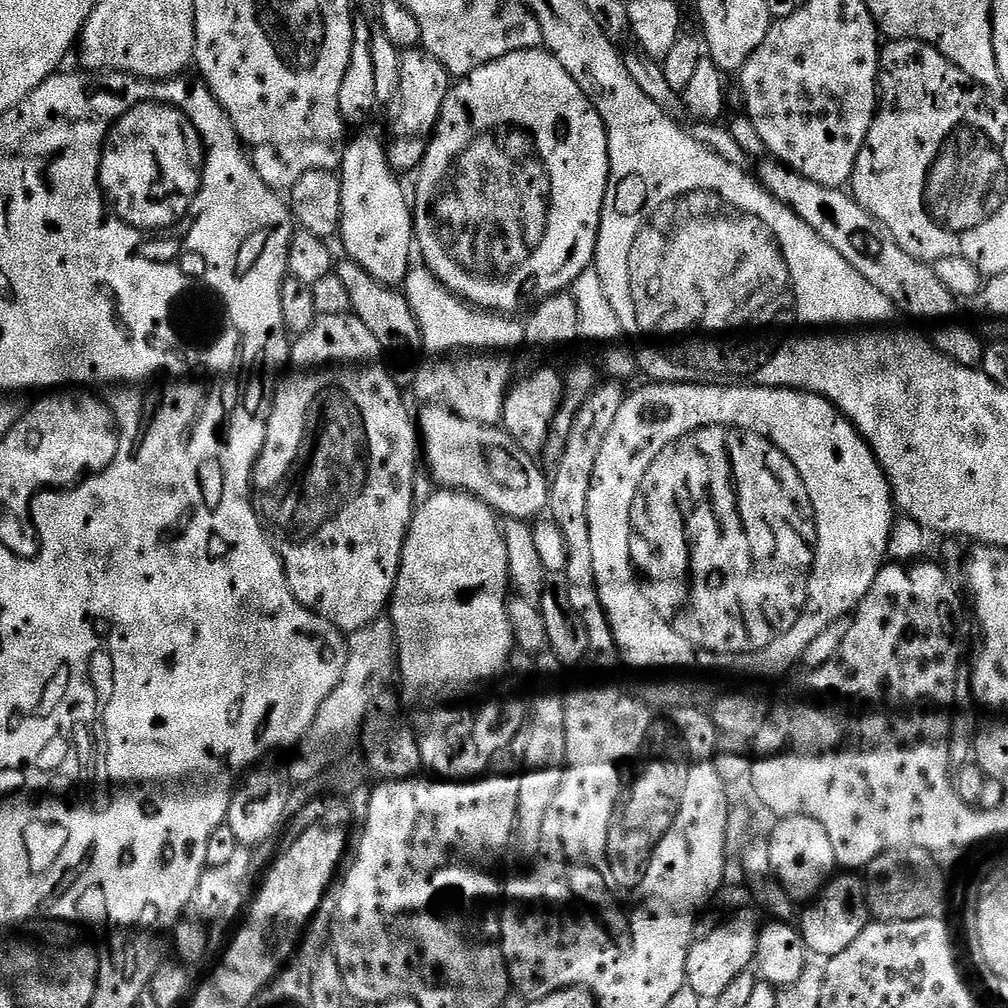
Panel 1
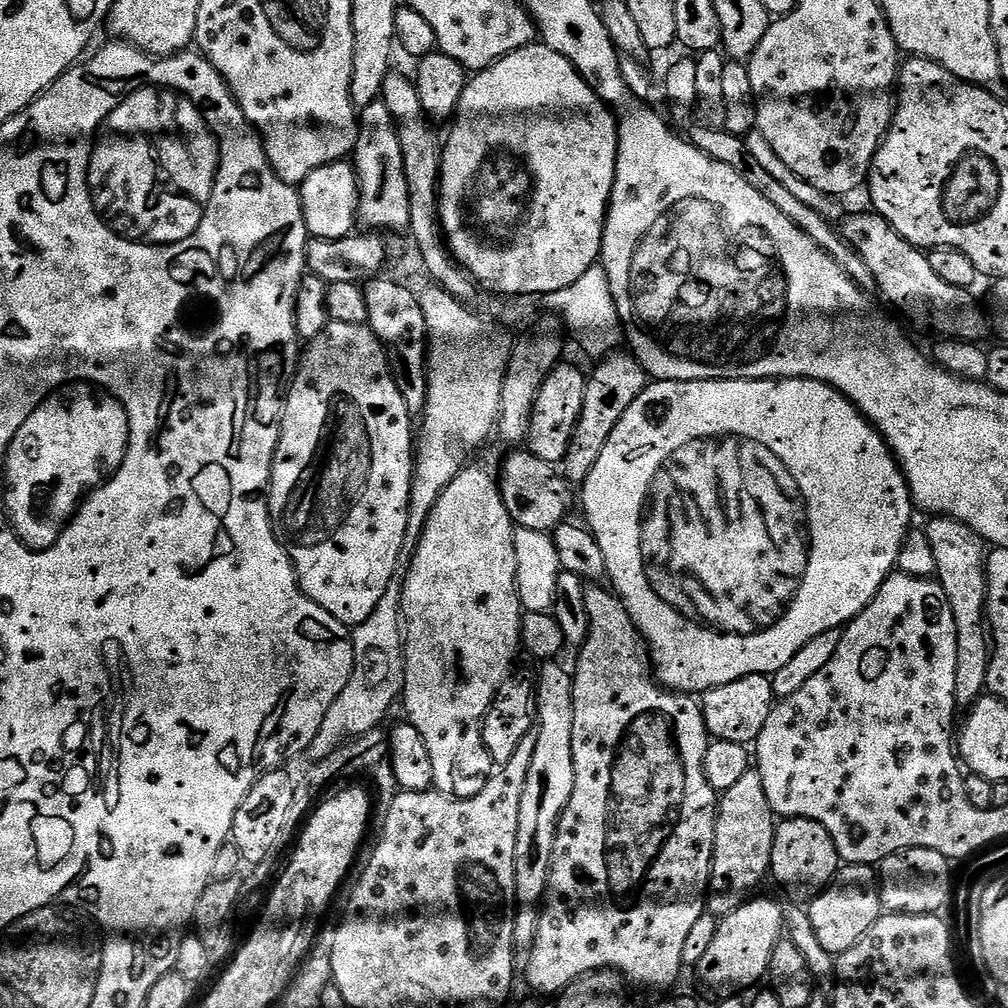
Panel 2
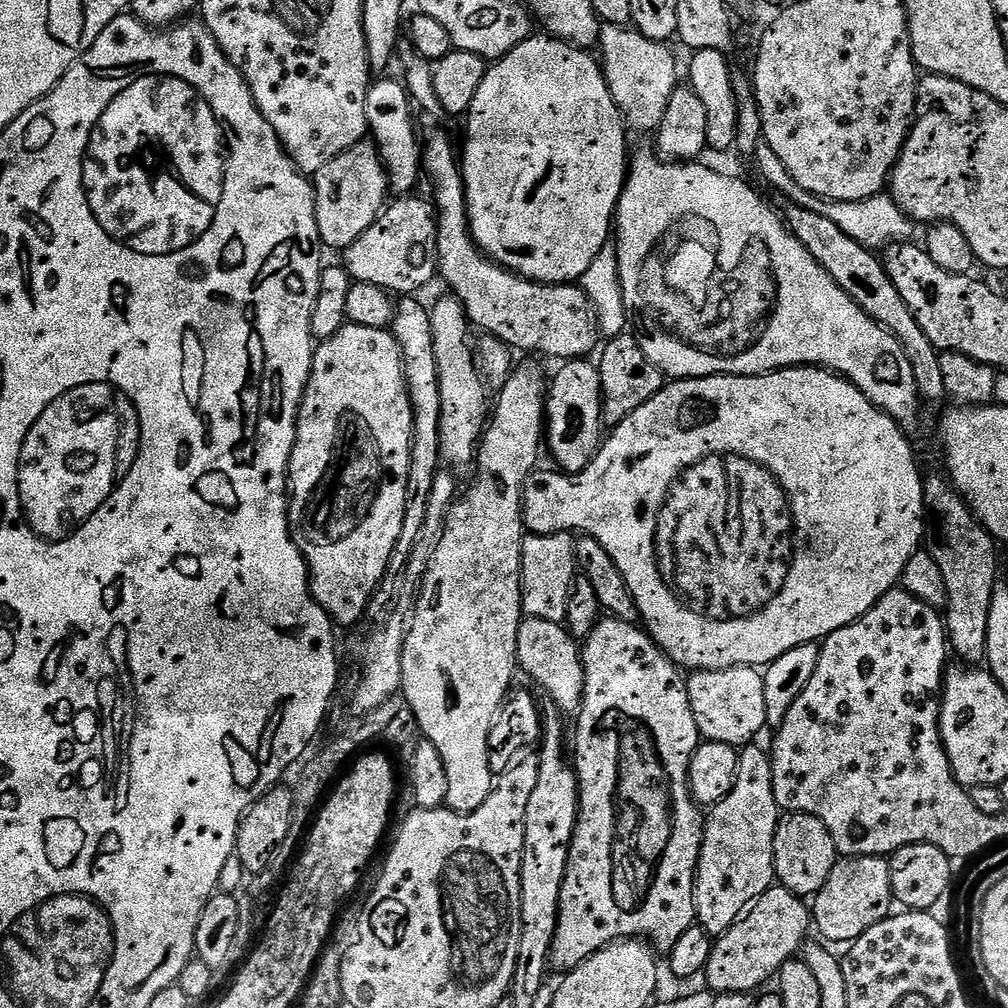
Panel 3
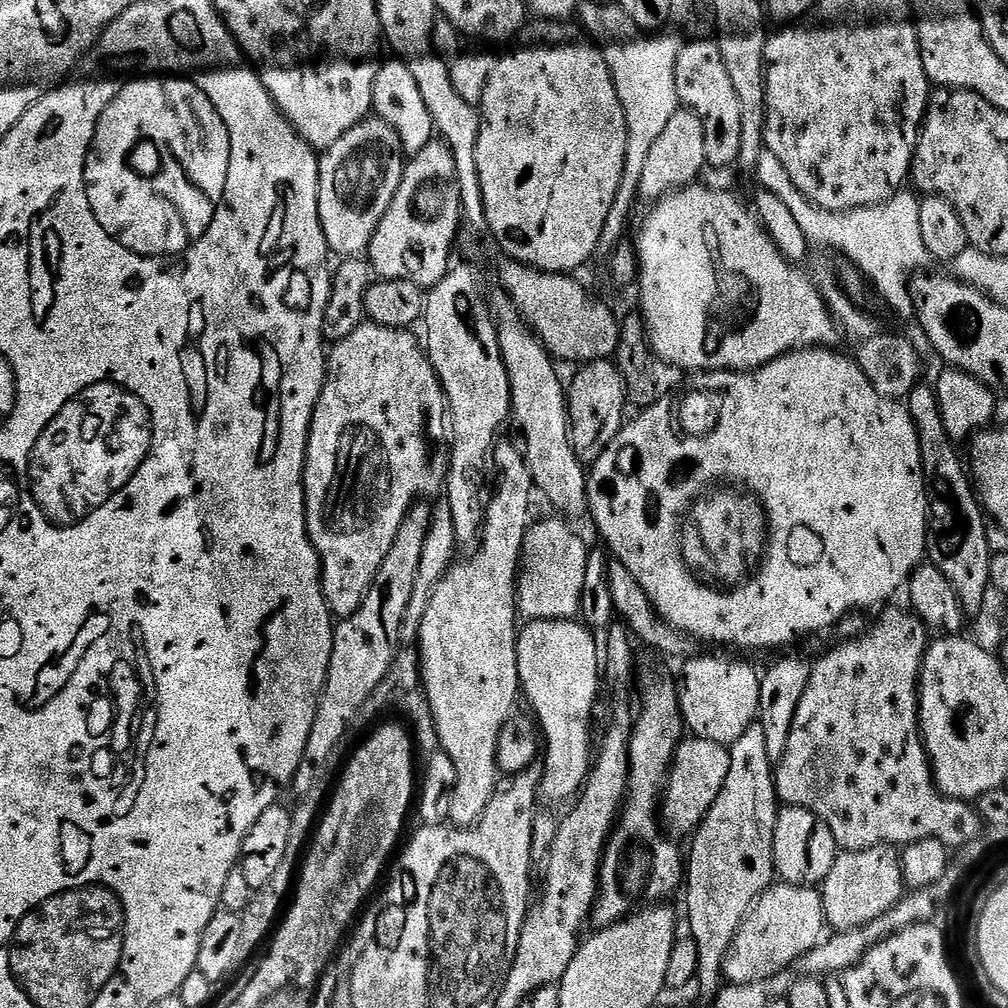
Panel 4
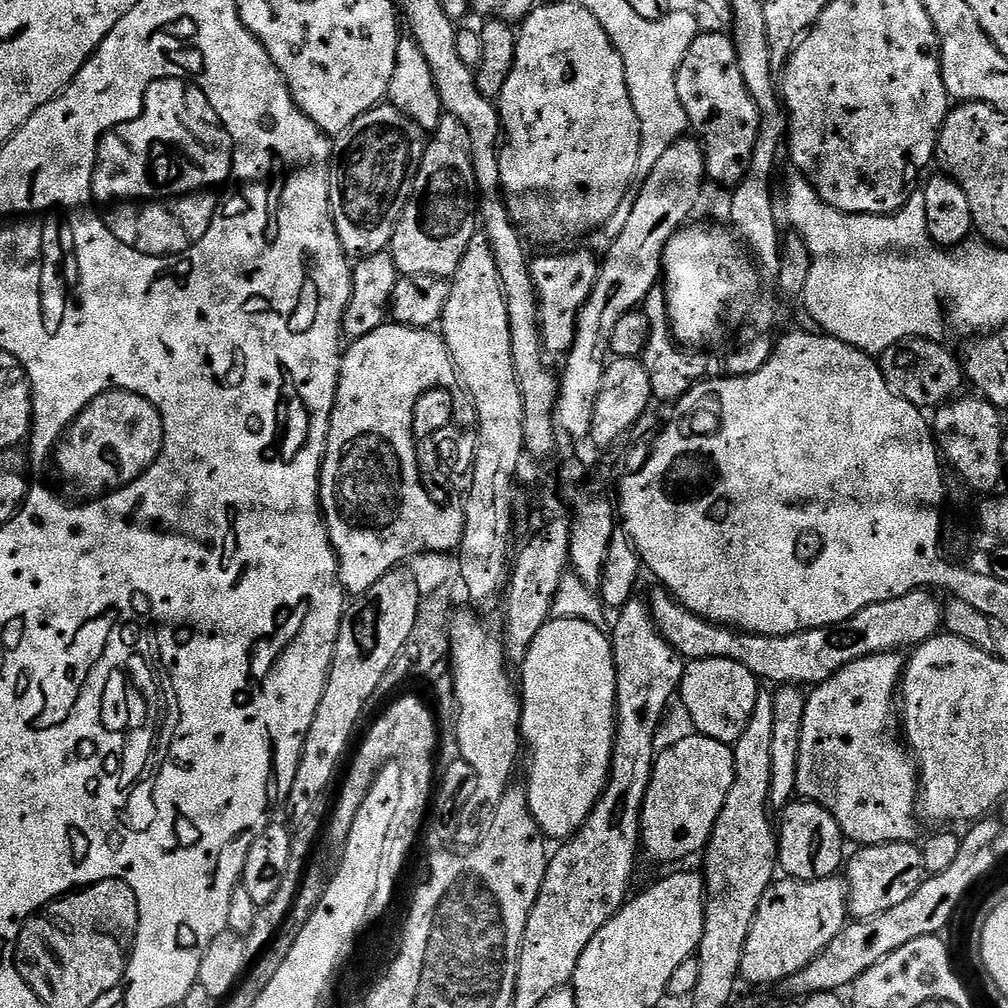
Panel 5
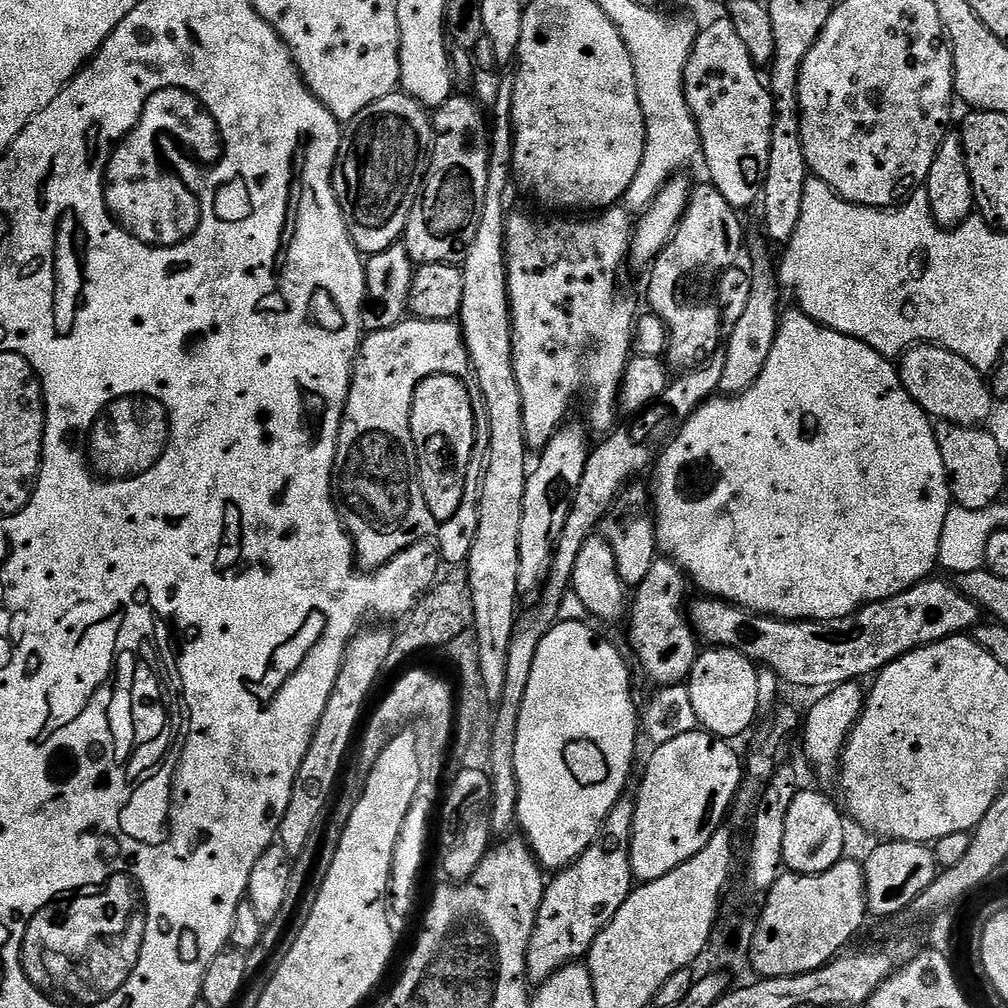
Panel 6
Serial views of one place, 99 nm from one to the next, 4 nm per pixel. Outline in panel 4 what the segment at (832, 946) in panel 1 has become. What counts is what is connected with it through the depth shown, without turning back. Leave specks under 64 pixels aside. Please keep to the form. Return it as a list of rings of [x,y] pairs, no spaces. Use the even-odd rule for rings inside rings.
[[[892,846],[867,848],[857,852],[841,851],[822,885],[824,919],[833,933],[850,932],[882,918],[906,895],[901,853]]]

